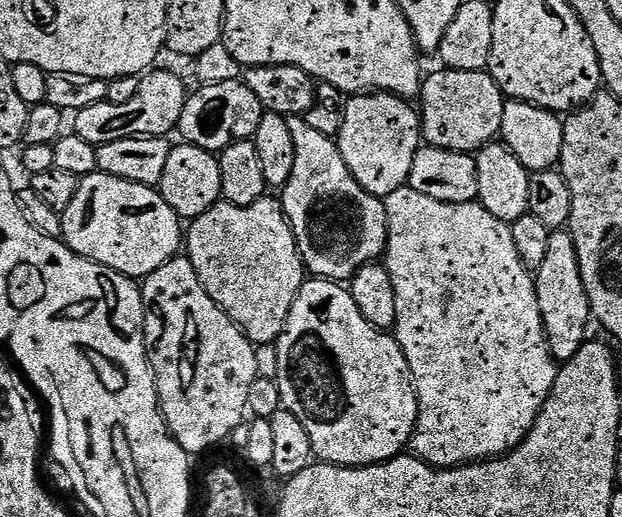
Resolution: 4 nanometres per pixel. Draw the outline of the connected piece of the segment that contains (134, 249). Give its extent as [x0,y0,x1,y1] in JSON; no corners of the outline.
[63,170,183,281]

